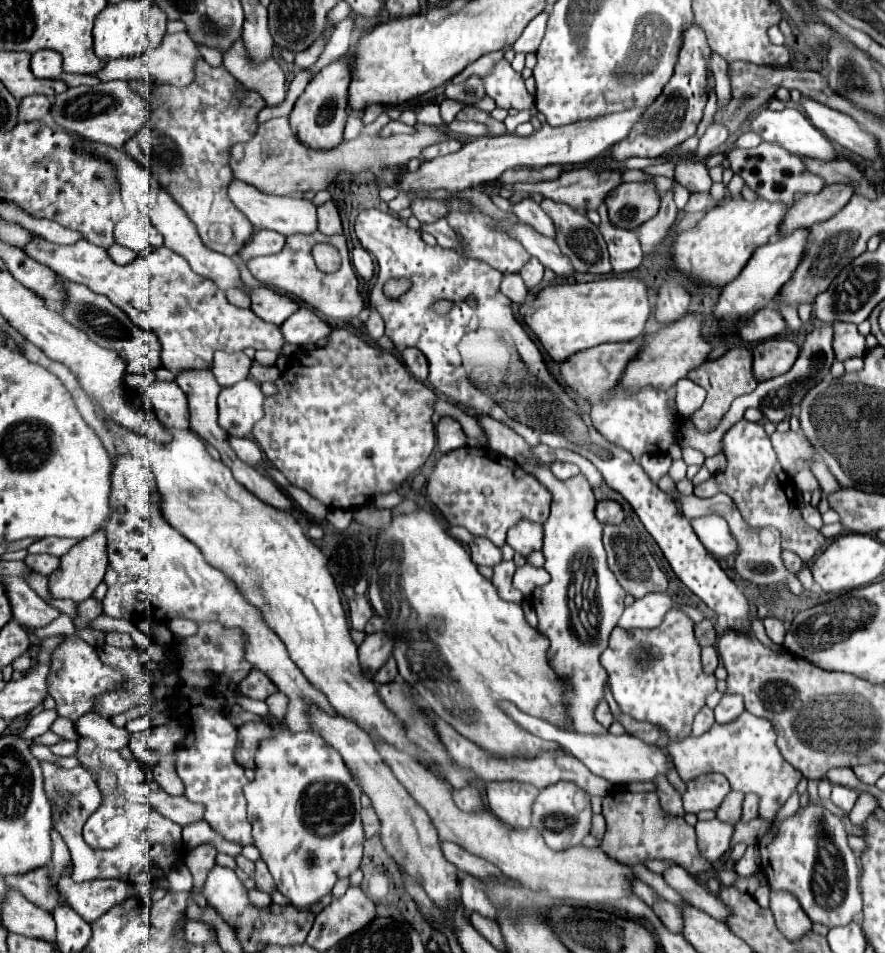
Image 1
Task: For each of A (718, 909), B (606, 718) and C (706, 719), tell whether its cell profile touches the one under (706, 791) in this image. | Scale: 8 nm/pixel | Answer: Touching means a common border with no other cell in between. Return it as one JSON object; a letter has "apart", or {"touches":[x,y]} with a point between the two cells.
{"A":"apart","B":"apart","C":"apart"}

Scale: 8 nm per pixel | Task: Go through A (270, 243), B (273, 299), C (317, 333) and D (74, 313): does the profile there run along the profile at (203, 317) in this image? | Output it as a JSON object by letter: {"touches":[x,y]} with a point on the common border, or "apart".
{"A":"apart","B":{"touches":[262,318]},"C":{"touches":[282,334]},"D":{"touches":[93,291]}}

